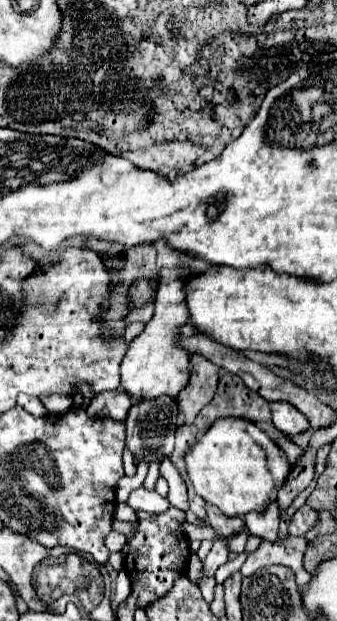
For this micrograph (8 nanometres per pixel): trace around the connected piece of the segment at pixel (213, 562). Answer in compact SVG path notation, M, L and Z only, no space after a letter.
M217 539L215 545L213 545L213 549L209 551L209 555L207 555L205 561L203 561L203 565L205 565L203 573L209 575L209 577L215 575L215 571L217 571L223 563L227 563L227 557L229 557L229 547L227 547L225 539Z

